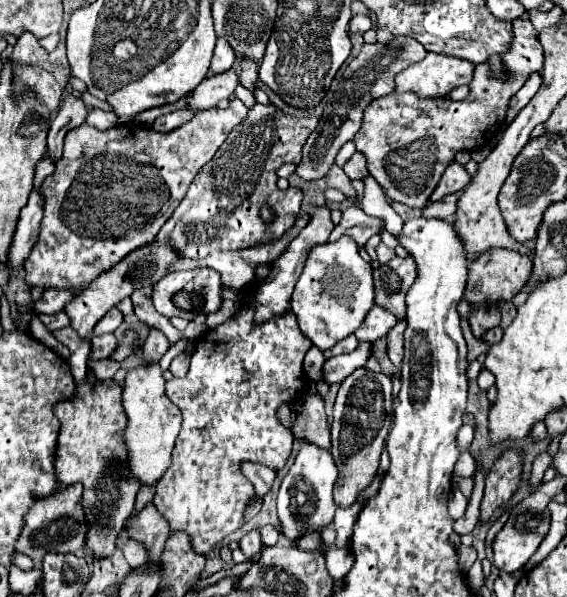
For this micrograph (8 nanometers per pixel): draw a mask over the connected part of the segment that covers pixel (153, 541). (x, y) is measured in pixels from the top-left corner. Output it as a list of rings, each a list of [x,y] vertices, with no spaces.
[[[147,503],[129,521],[127,537],[131,541],[141,543],[145,547],[147,557],[149,557],[149,561],[145,565],[149,569],[149,565],[157,565],[159,563],[161,551],[163,551],[165,541],[169,537],[169,523],[159,515],[159,511],[151,503]]]

